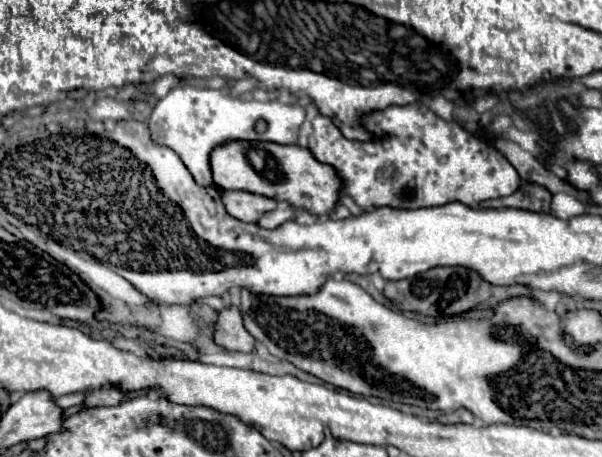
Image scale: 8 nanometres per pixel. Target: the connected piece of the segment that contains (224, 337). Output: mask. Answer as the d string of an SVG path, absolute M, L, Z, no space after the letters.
M236 308L222 310L218 314L218 326L216 326L214 340L226 350L244 352L244 354L250 354L254 350L254 338L242 326L242 316Z

